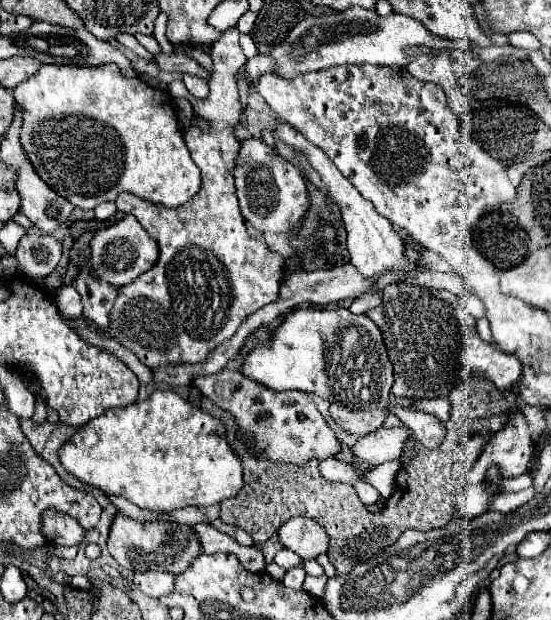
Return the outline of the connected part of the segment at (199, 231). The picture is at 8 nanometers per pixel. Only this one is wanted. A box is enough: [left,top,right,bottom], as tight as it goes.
[82,28,285,370]

